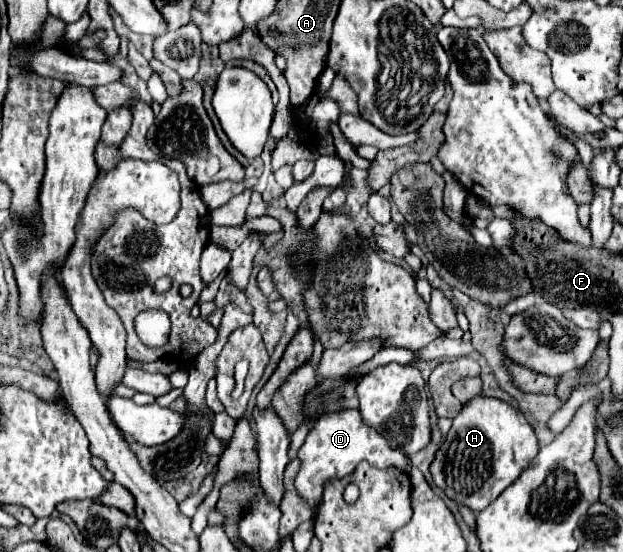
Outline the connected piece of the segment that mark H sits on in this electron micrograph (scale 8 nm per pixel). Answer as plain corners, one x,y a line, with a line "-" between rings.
479,396
465,404
453,418
453,426
441,448
435,452
429,472
447,498
471,508
473,512
481,512
521,476
537,452
537,436
521,410
503,400

